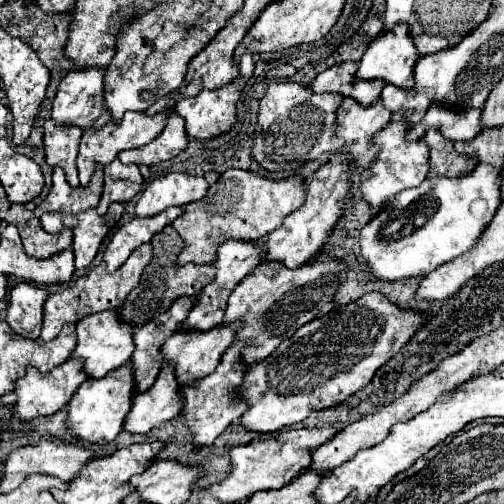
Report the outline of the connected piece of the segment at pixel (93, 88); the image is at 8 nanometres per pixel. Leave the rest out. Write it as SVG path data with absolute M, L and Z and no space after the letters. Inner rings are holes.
M98 67L70 71L58 85L58 93L54 97L50 117L58 121L58 125L62 127L80 127L82 131L98 129L110 123L110 115L104 107L104 71L106 69L98 69Z

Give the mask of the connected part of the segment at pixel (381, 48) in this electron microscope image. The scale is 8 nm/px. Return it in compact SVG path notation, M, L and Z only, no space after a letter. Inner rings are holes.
M398 23L398 27L392 27L390 31L382 31L382 37L374 39L366 53L362 55L360 67L356 77L358 79L382 79L386 83L392 83L402 89L410 89L414 85L414 65L416 65L416 47L410 39L410 31L406 31L406 23Z

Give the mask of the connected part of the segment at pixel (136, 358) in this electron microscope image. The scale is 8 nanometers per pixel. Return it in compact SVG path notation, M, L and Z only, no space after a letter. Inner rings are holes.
M178 299L170 311L164 311L158 315L158 319L152 319L146 323L146 327L140 327L134 335L136 351L132 353L132 365L134 365L134 379L136 379L136 391L146 391L154 379L158 377L158 371L162 367L162 343L178 331L178 323L186 319L186 311L194 307L194 299Z

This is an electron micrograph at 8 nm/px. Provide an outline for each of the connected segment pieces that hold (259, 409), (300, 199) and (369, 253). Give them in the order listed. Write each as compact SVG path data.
M366 293L354 303L342 305L328 315L312 319L310 323L300 327L290 339L282 341L274 355L268 355L262 363L256 363L254 367L250 367L250 371L246 371L244 383L240 387L240 397L250 407L240 417L242 427L260 433L274 433L282 427L300 423L312 411L320 411L346 401L350 395L370 383L374 373L412 339L414 331L418 331L422 323L428 323L428 315L404 311L382 293Z
M244 169L224 171L220 179L210 185L208 195L200 201L188 203L184 213L172 223L186 243L184 251L178 255L178 263L214 263L218 247L228 239L258 241L260 237L278 229L284 217L304 203L304 193L306 185L300 175L276 181Z
M478 163L462 177L426 177L418 187L398 193L362 229L360 245L370 273L388 281L422 277L472 249L502 203L498 183L502 183L502 171Z

